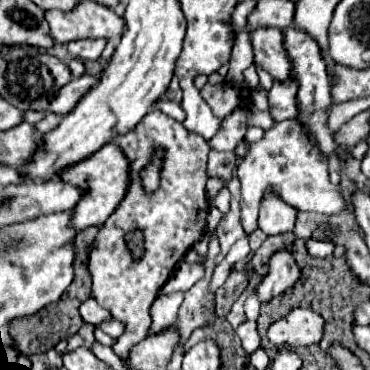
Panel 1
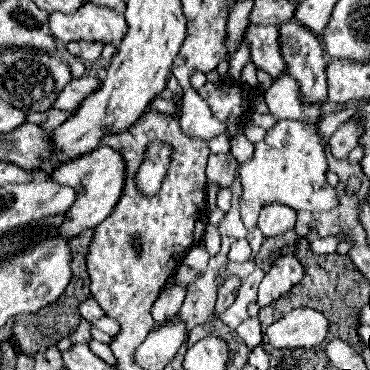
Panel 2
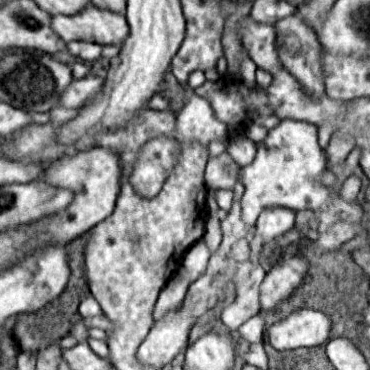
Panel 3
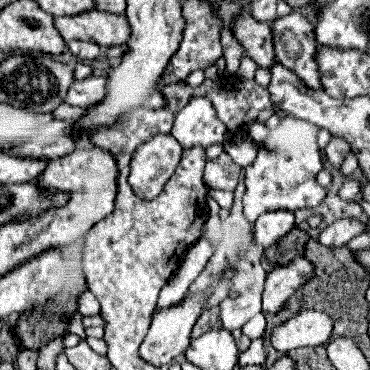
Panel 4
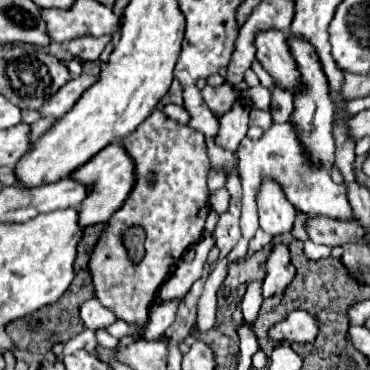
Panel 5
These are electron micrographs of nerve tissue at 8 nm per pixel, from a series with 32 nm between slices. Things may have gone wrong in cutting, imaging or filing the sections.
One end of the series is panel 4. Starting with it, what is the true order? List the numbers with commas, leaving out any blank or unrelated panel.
4, 3, 2, 1, 5

